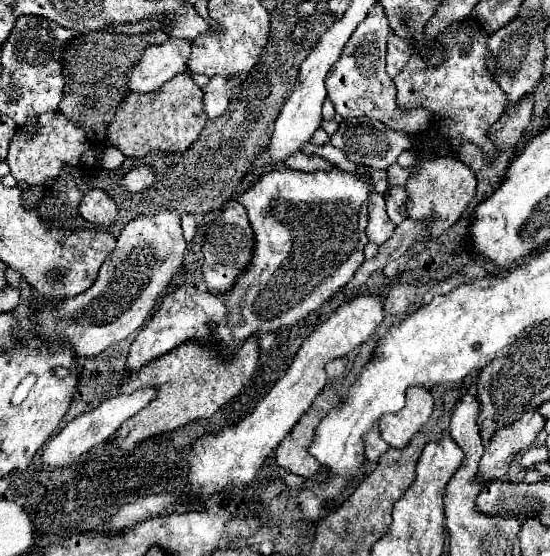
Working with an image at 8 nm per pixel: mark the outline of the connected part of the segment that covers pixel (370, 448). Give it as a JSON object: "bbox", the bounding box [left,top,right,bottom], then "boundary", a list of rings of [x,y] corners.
{"bbox":[362,425,388,461],"boundary":[[[374,425],[364,437],[362,437],[362,441],[364,441],[364,455],[366,455],[366,459],[368,461],[376,461],[386,449],[388,449],[388,445],[380,439],[380,433],[378,433],[378,425]]]}

